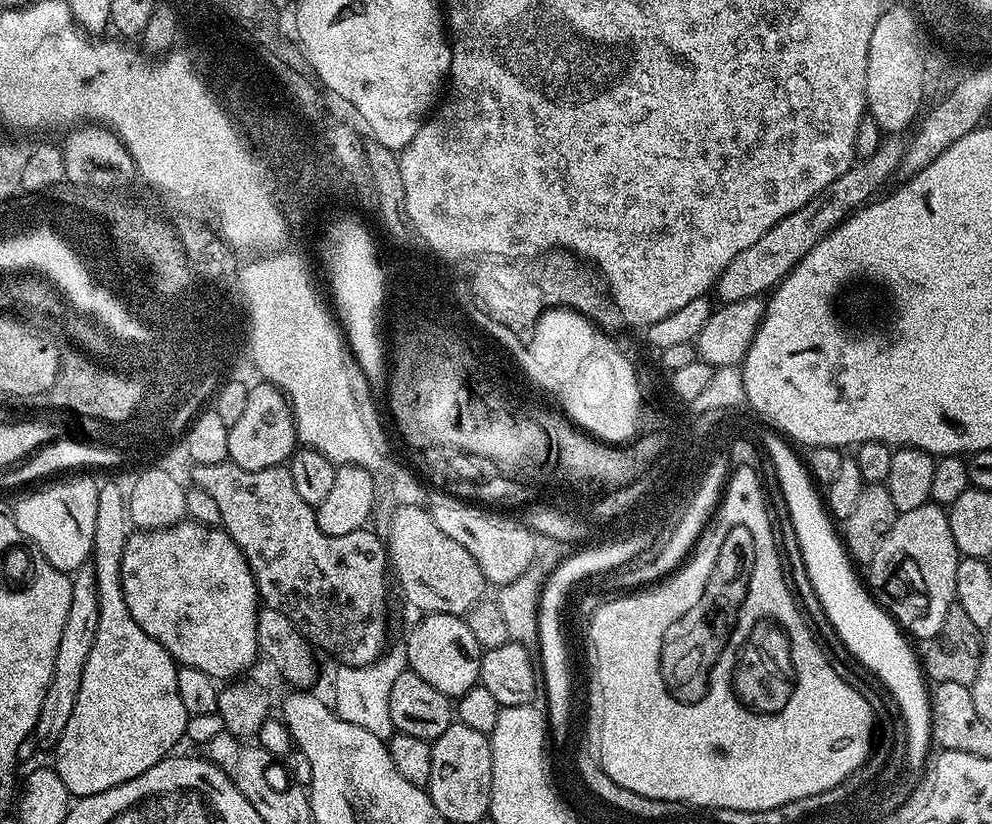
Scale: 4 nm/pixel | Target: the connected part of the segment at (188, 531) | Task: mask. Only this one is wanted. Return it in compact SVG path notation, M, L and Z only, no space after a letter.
M188 518L167 528L133 531L122 554L122 594L134 622L164 647L177 665L202 670L217 682L228 682L243 677L256 656L258 660L256 583L242 550L223 527L207 528Z

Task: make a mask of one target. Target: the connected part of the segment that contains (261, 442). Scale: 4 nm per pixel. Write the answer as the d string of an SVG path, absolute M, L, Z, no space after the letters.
M263 382L253 383L248 390L246 410L228 430L228 460L242 470L266 470L281 467L296 451L296 423L292 407L278 388Z

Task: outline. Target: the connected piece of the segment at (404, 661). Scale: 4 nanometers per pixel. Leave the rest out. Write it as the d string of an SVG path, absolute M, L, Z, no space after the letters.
M393 643L373 664L366 666L340 666L336 672L336 704L334 711L346 722L370 730L374 738L388 741L394 731L390 722L390 690L398 674L409 671L408 650L403 643Z

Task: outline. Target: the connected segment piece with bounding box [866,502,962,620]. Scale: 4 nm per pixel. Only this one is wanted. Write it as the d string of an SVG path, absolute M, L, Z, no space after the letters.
M929 502L914 510L899 513L888 535L882 538L878 550L874 550L872 562L866 568L867 575L880 580L880 576L888 572L888 563L894 550L916 556L916 564L924 568L924 580L928 580L928 588L932 588L932 620L944 620L950 606L956 603L958 562L962 558L958 546L954 546L954 534L950 534L947 511L941 505Z

